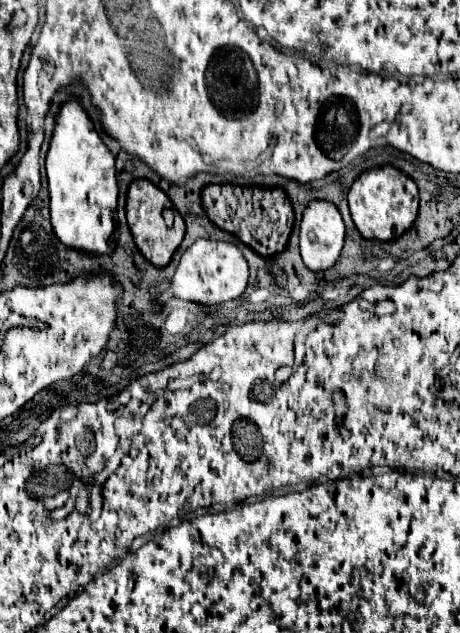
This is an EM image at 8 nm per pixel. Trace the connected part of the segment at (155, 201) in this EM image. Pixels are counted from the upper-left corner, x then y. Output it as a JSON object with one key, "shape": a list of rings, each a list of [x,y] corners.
{"shape":[[[149,180],[131,182],[127,194],[127,222],[135,244],[143,250],[143,256],[147,256],[147,260],[151,260],[159,268],[169,264],[173,252],[179,248],[185,236],[185,222],[181,214],[175,210],[169,196]]]}

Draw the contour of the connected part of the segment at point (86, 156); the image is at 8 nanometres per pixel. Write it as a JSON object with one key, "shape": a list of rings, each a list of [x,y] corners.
{"shape":[[[71,98],[61,104],[55,116],[55,128],[45,158],[51,224],[55,236],[69,248],[93,254],[109,254],[113,250],[117,180],[115,158],[101,140],[95,124],[85,112],[81,100]]]}

